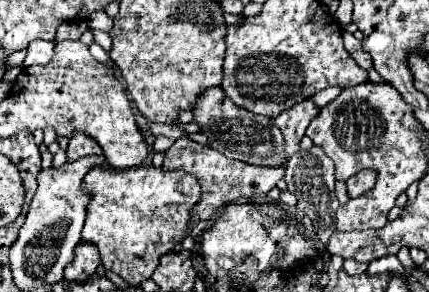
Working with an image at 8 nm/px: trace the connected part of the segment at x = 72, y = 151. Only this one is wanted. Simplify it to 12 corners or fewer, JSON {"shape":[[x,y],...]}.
{"shape":[[82,132],[70,138],[68,162],[82,156],[104,156],[92,138]]}

